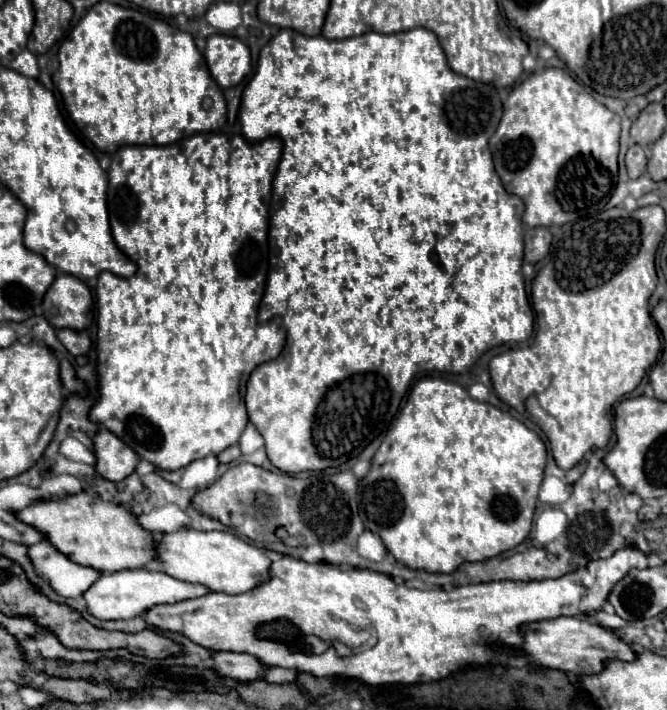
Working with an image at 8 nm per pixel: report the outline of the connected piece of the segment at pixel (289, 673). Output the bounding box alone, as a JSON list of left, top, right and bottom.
[262,667,299,684]

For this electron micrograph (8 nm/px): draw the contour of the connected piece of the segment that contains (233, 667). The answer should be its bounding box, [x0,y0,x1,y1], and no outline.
[213,651,267,681]

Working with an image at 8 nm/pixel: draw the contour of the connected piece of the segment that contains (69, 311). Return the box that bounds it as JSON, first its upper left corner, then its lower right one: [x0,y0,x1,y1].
[43,275,95,329]

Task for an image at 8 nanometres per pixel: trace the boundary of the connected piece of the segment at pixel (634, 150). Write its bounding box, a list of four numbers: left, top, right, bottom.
[625,145,647,179]

